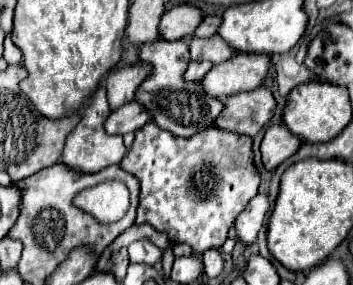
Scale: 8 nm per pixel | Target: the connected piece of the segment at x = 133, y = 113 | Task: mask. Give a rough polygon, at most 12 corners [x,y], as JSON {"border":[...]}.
{"border":[[138,100],[112,110],[104,128],[110,134],[140,130],[150,122]]}

